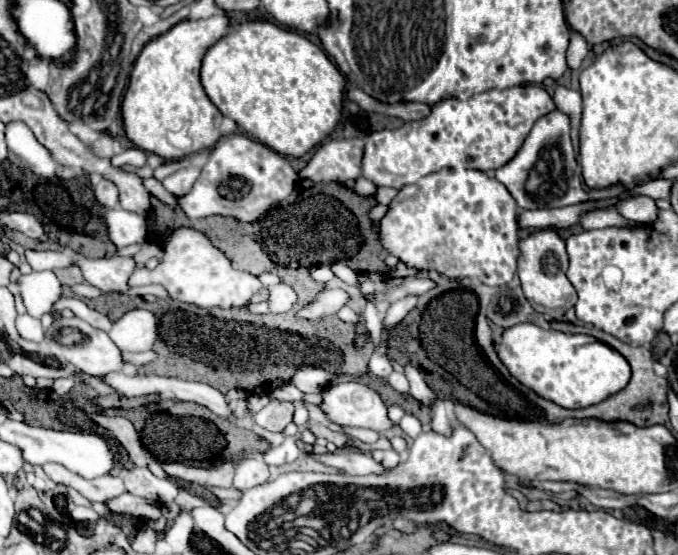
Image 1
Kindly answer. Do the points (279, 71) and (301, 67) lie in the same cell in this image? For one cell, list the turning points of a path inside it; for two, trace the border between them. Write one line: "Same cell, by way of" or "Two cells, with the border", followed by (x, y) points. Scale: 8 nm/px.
Same cell, by way of (291, 73)

